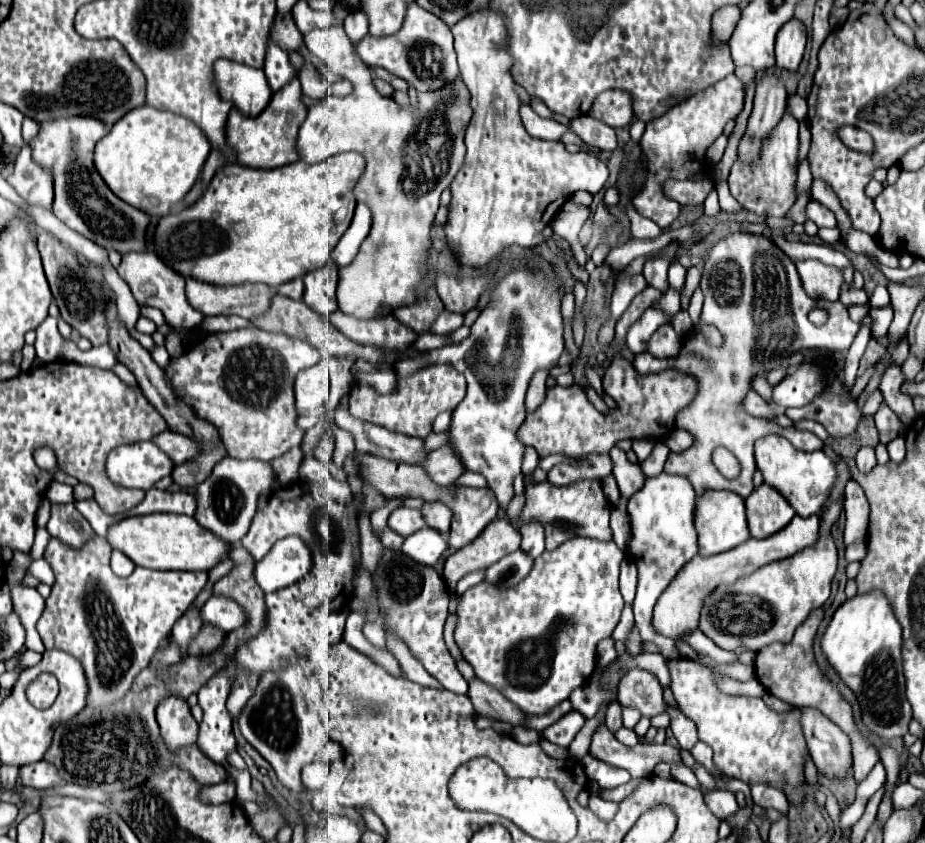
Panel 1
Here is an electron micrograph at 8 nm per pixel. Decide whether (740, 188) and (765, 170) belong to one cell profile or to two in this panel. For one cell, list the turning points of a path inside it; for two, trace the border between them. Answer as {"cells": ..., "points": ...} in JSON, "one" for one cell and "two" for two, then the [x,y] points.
{"cells":"one","points":[[757,183]]}

